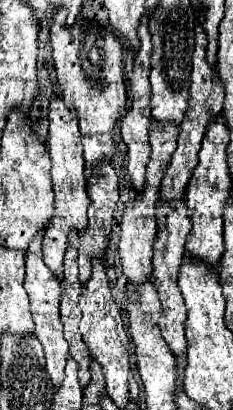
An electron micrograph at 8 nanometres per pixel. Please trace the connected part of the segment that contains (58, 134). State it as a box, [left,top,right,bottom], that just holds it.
[44,97,88,279]

